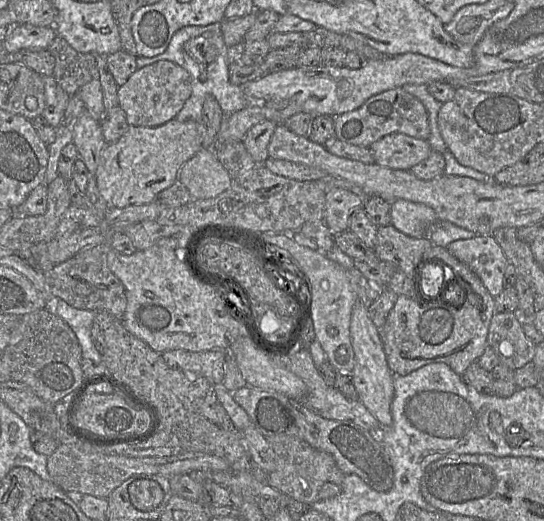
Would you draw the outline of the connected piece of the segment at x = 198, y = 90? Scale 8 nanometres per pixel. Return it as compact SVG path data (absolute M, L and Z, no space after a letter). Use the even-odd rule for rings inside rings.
M221 23L206 26L186 26L179 29L172 37L167 49L155 57L136 57L136 69L143 68L161 60L172 61L186 69L192 80L192 92L189 99L175 119L203 123L203 103L207 96L213 96L219 103L224 116L245 108L250 101L243 93L243 86L234 85L229 81L229 65L234 58L236 49L230 49L224 42ZM211 46L217 47L217 56L210 63L206 61L206 51Z

